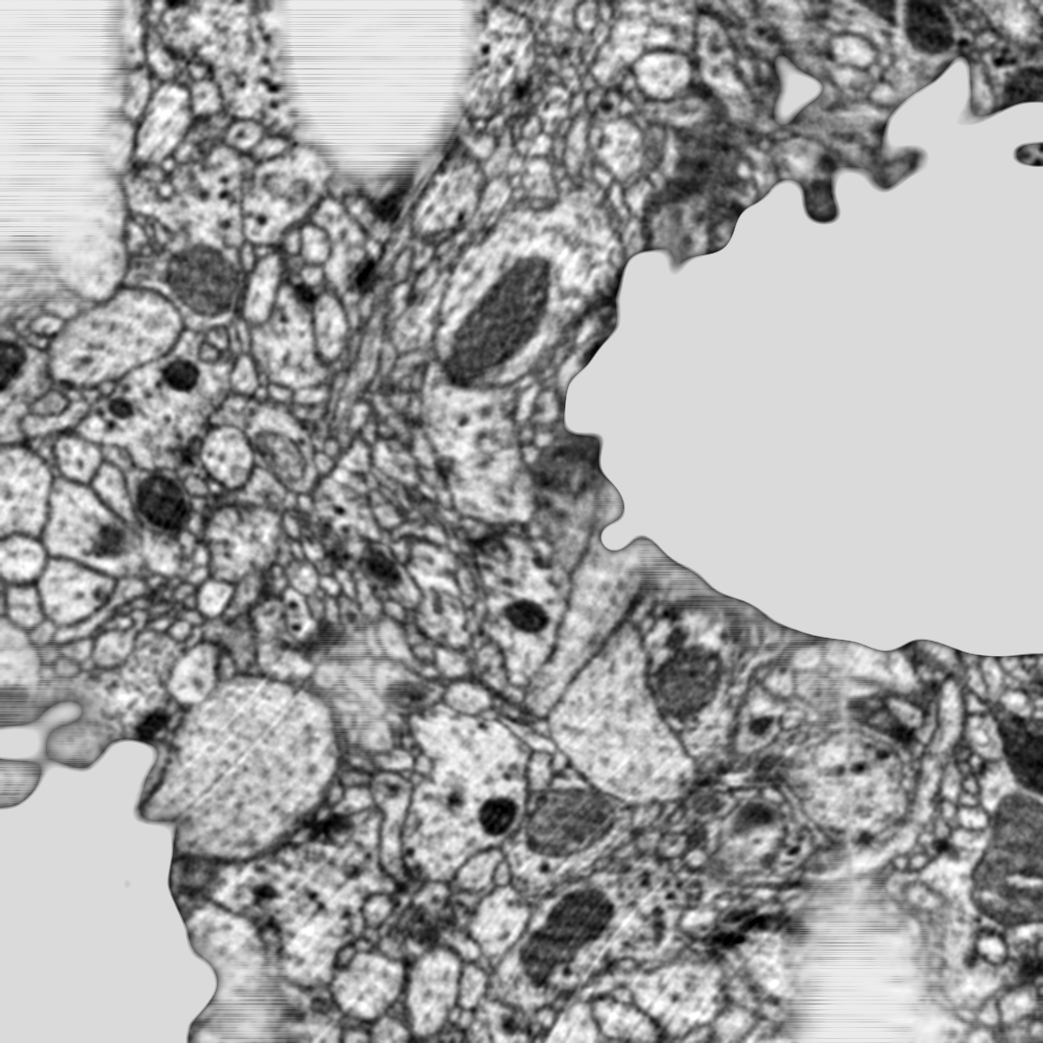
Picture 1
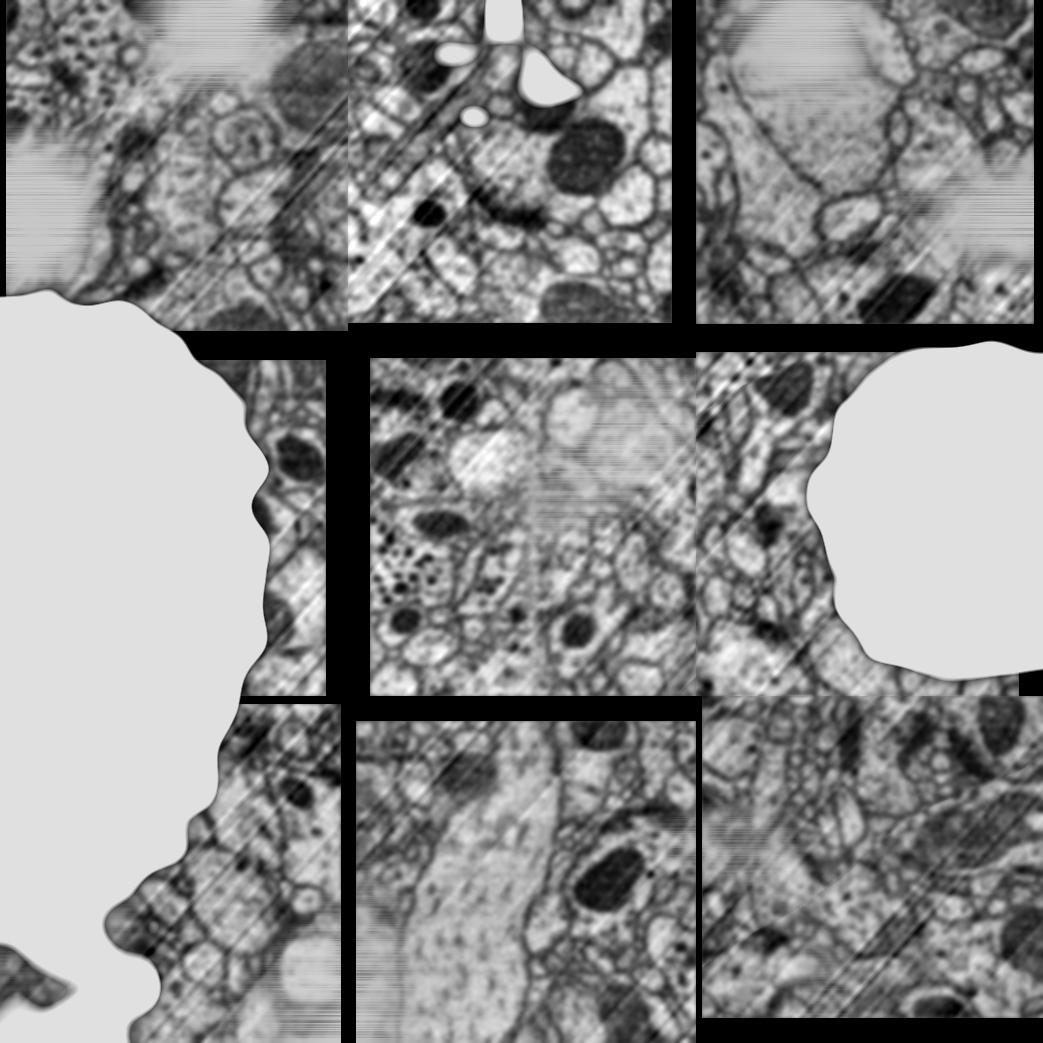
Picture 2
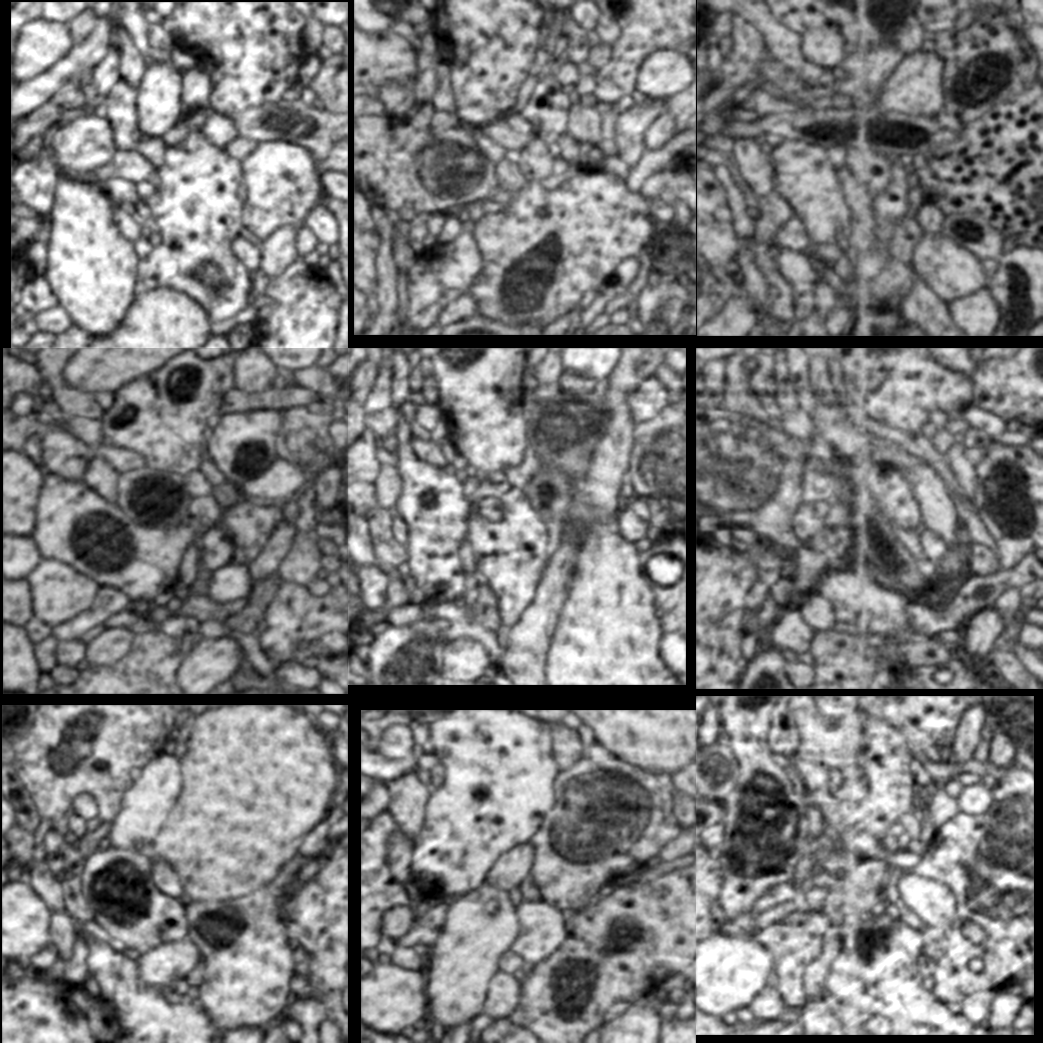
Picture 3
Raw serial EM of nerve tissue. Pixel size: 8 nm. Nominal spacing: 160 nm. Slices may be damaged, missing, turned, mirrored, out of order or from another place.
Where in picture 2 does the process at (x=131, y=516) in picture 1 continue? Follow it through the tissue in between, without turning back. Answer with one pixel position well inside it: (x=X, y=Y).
(x=595, y=64)

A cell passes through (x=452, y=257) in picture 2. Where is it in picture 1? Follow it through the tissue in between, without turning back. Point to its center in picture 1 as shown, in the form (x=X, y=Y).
(x=192, y=676)

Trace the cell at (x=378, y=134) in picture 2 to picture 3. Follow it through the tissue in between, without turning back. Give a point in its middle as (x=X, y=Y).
(x=266, y=562)

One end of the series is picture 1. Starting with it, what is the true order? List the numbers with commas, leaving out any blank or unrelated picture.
1, 3, 2

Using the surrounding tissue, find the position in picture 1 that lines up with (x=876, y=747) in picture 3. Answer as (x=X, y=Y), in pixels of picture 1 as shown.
(x=871, y=771)

